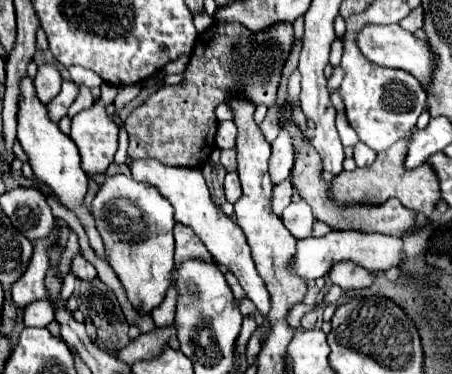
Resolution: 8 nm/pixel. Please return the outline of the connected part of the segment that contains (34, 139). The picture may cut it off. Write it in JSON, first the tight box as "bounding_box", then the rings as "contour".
{"bounding_box":[16,76,106,258],"contour":[[[28,76],[24,80],[20,80],[20,106],[18,106],[16,120],[18,120],[18,142],[22,144],[22,150],[28,156],[28,164],[32,166],[34,174],[42,182],[46,182],[54,190],[54,194],[60,198],[60,202],[64,206],[68,206],[80,218],[80,222],[86,228],[86,234],[90,238],[92,248],[96,250],[96,254],[100,254],[102,258],[106,258],[104,256],[102,238],[100,238],[100,234],[96,232],[96,226],[94,226],[94,218],[92,218],[92,214],[82,204],[86,188],[88,188],[88,176],[84,174],[84,170],[80,166],[78,148],[76,148],[76,144],[66,134],[60,132],[58,124],[48,118],[48,110],[38,100],[34,84],[32,84],[32,78],[28,78]]]}

